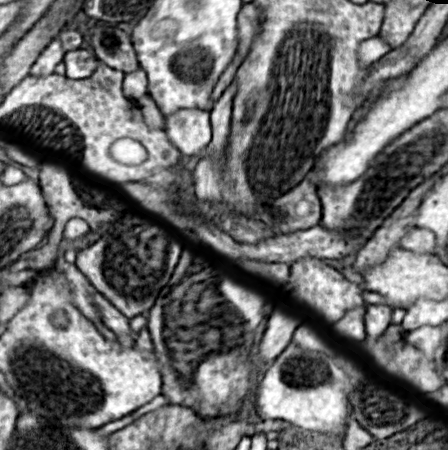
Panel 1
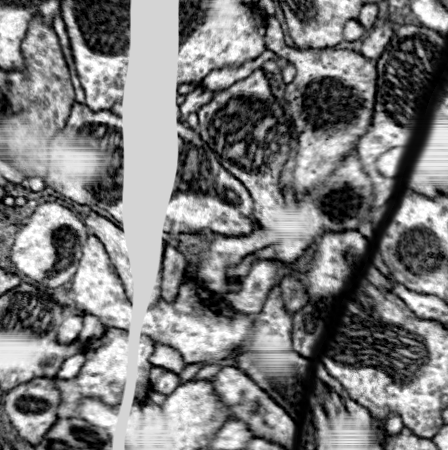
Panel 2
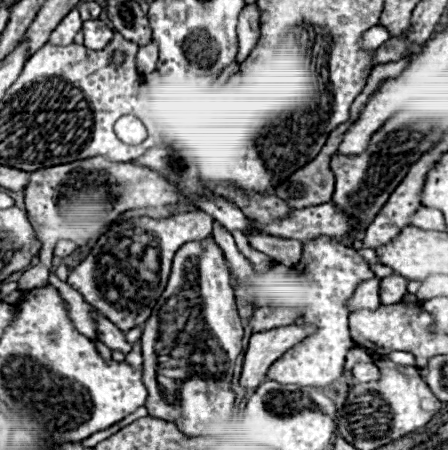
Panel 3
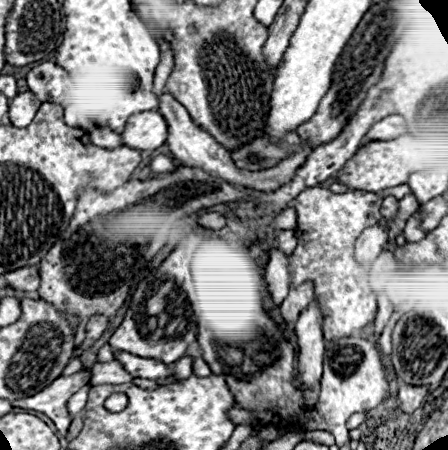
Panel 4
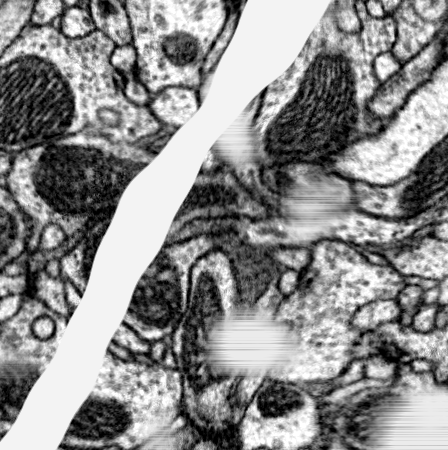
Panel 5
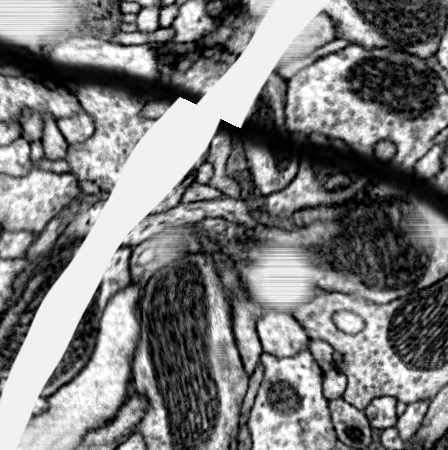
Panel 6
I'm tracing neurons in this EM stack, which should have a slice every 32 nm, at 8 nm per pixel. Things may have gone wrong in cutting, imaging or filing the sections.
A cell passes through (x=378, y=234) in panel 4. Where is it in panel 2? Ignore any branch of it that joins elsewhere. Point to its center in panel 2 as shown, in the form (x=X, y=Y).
(x=163, y=356)

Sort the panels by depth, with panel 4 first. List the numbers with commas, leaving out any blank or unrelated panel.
4, 5, 6, 1, 3, 2

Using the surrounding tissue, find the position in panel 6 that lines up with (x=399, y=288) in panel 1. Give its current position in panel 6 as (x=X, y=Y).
(x=39, y=182)

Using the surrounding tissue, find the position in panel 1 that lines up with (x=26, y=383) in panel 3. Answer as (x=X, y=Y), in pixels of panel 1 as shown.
(x=33, y=369)

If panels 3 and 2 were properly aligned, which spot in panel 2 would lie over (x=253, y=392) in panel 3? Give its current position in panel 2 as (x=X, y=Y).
(x=80, y=218)

